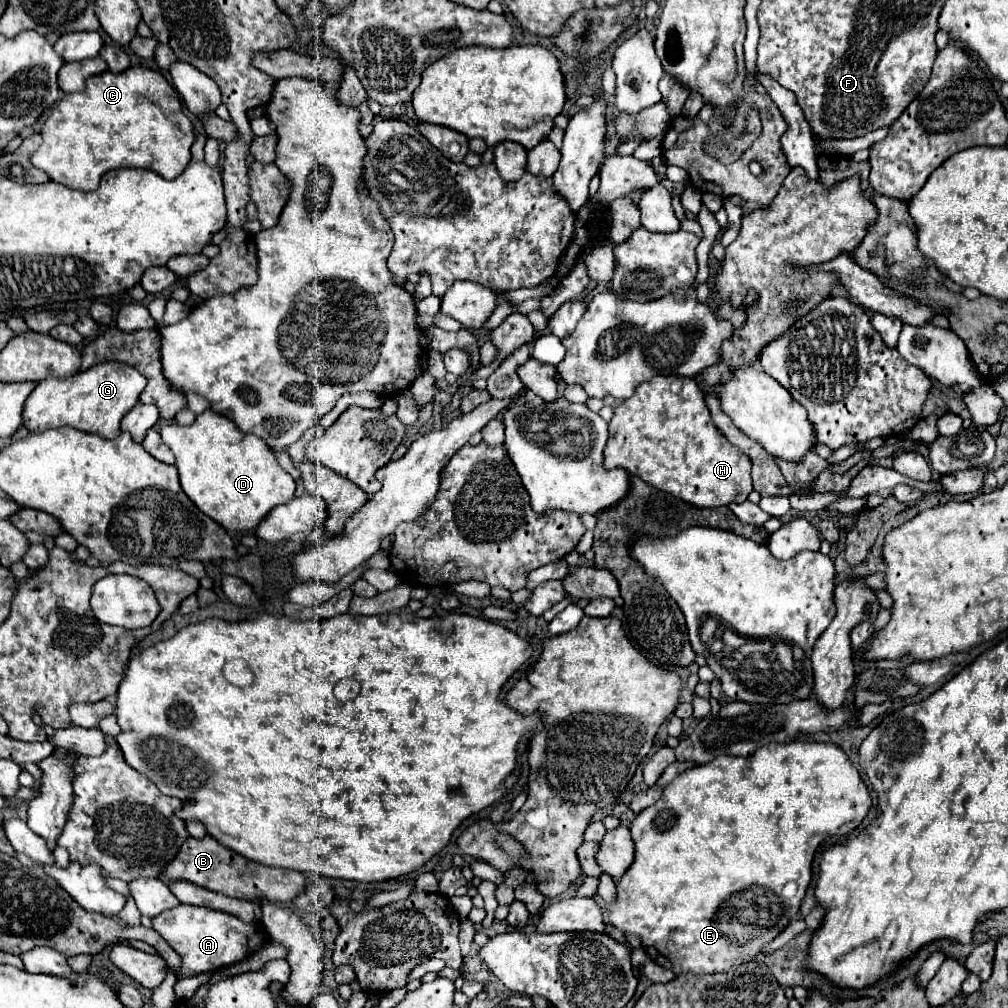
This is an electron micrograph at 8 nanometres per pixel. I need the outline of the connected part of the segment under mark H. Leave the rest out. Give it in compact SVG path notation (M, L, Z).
M654 377L636 387L634 395L614 407L614 417L610 421L610 439L604 449L604 467L610 465L628 469L634 475L640 475L646 483L680 497L690 505L704 507L724 507L730 503L742 503L752 491L750 469L752 461L740 453L726 437L712 425L710 411L704 403L704 395L698 389L694 379L676 379L676 377Z

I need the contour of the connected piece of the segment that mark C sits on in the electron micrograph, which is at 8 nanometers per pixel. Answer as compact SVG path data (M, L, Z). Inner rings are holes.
M130 67L120 75L106 71L90 77L84 91L66 93L50 107L40 133L44 141L32 153L32 165L46 171L52 181L80 191L96 189L106 171L120 167L142 167L156 171L164 179L174 179L190 163L190 147L194 143L192 123L182 111L178 93L158 71L146 67Z

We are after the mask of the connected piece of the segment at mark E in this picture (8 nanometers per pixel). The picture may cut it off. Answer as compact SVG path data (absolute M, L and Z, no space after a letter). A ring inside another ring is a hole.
M782 743L782 745L766 745L760 747L758 753L746 757L716 757L714 761L706 765L696 765L692 769L686 769L680 773L662 793L660 801L652 807L644 809L636 815L636 819L630 825L632 841L636 847L634 863L630 869L620 877L616 883L616 899L612 903L606 903L606 917L608 921L618 927L624 933L638 935L642 939L642 947L648 953L648 957L668 967L674 975L682 973L694 973L694 975L708 975L708 973L722 973L726 969L738 967L746 961L756 959L756 955L762 951L764 945L768 945L774 937L778 937L788 923L798 915L800 903L808 891L808 885L812 881L812 861L818 845L832 835L846 835L854 831L862 819L866 817L872 801L868 795L866 785L862 783L858 771L852 767L848 757L832 743ZM794 881L798 885L798 891L794 897L784 897L782 889L786 883Z

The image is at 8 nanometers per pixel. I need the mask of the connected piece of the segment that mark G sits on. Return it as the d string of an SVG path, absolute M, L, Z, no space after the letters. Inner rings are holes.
M104 361L64 379L48 377L30 393L24 407L24 425L34 433L68 425L114 439L120 435L120 419L138 403L144 387L146 377L122 361Z

